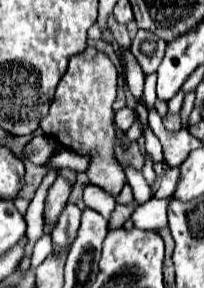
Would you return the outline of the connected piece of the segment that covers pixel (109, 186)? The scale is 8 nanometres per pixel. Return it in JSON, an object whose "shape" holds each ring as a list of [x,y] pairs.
{"shape":[[[87,47],[83,53],[71,57],[67,73],[57,85],[51,109],[47,117],[41,121],[41,129],[47,137],[59,141],[63,147],[89,155],[91,165],[87,169],[87,177],[93,185],[107,189],[107,193],[117,195],[125,185],[125,173],[119,161],[113,155],[115,147],[115,127],[113,127],[113,101],[117,93],[117,69],[109,61],[109,57],[95,47]]]}

